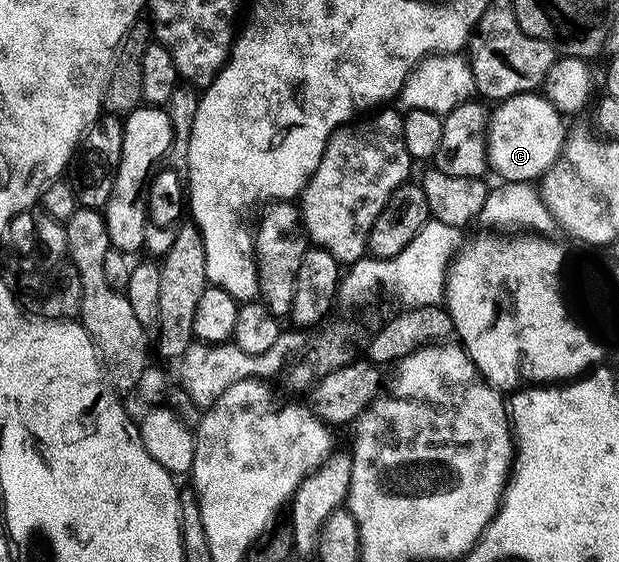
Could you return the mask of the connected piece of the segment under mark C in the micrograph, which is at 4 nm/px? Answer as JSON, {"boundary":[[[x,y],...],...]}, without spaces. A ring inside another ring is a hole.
{"boundary":[[[529,93],[527,95],[519,95],[515,98],[511,98],[510,100],[500,101],[496,105],[495,111],[492,113],[490,122],[489,122],[489,167],[495,173],[498,172],[502,177],[500,178],[506,184],[533,184],[537,181],[540,181],[542,177],[549,172],[551,166],[555,164],[555,162],[560,158],[562,154],[562,150],[565,148],[565,137],[567,135],[567,127],[565,128],[565,124],[567,124],[566,119],[561,115],[561,112],[555,110],[553,106],[551,106],[548,99],[541,95],[540,93]]]}

